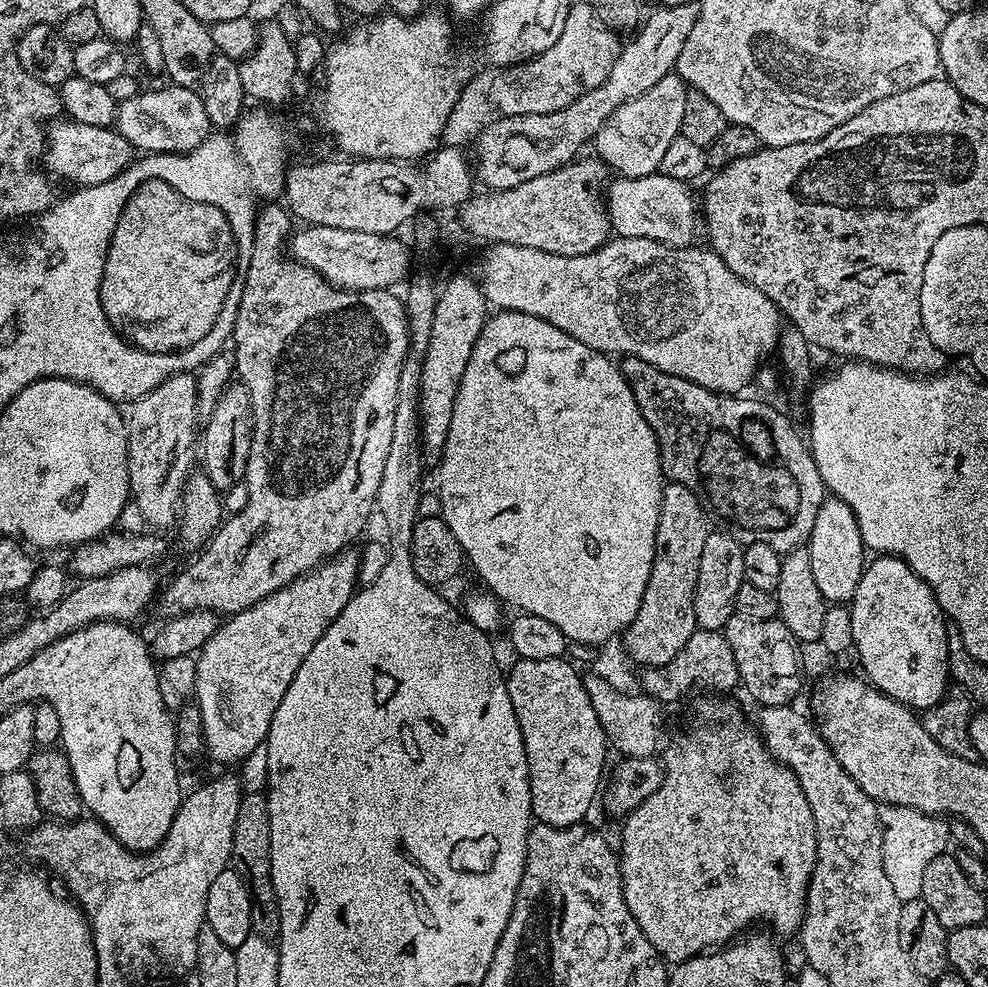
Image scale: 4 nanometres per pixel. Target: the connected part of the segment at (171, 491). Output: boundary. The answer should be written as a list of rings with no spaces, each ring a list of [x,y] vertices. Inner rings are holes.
[[[179,372],[166,378],[154,390],[131,405],[128,425],[128,491],[135,511],[156,530],[177,523],[184,484],[193,475],[192,459],[198,456],[198,413],[196,376]]]

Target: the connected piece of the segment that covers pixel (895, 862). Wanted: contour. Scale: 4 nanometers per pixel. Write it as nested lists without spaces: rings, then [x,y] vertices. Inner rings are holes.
[[[883,805],[880,808],[883,827],[883,869],[901,903],[922,898],[922,878],[934,858],[943,855],[950,844],[948,823],[941,817],[928,816],[912,807]]]

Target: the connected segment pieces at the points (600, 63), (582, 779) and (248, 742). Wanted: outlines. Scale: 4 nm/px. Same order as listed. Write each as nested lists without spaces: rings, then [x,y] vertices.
[[[573,3],[568,9],[566,26],[550,50],[535,60],[504,66],[495,73],[490,89],[492,107],[501,116],[550,114],[562,110],[582,94],[594,90],[594,86],[606,82],[606,74],[610,74],[610,66],[614,66],[621,47],[621,37],[596,17],[591,3]]]
[[[564,658],[517,659],[516,665],[506,672],[510,702],[522,730],[522,742],[526,746],[532,814],[539,823],[555,828],[571,828],[573,824],[581,823],[585,819],[583,816],[591,810],[592,803],[595,800],[597,803],[606,776],[604,759],[610,753],[608,737],[598,722],[598,714],[594,714],[594,706],[590,706],[584,676],[576,673],[575,666],[566,661]]]
[[[352,550],[337,552],[335,556],[302,574],[294,582],[282,586],[282,590],[262,598],[262,602],[241,612],[231,613],[225,619],[228,621],[225,624],[223,621],[215,634],[204,643],[196,656],[194,702],[202,710],[206,756],[220,764],[236,764],[239,760],[246,759],[259,744],[261,747],[267,741],[274,710],[278,710],[282,694],[290,690],[290,682],[294,682],[294,674],[298,666],[302,666],[302,658],[306,658],[306,654],[314,650],[314,642],[322,638],[330,622],[338,618],[338,614],[342,614],[346,602],[350,602],[350,598],[357,591],[360,559]]]

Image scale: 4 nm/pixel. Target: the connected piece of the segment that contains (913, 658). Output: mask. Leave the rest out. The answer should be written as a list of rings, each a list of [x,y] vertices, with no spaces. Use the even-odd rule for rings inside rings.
[[[877,555],[876,560],[865,567],[850,601],[852,621],[854,622],[854,652],[860,655],[863,675],[877,690],[894,698],[913,710],[927,710],[943,698],[950,687],[948,670],[948,643],[946,630],[948,624],[944,611],[938,606],[936,596],[921,576],[914,574],[905,560],[896,556]]]

